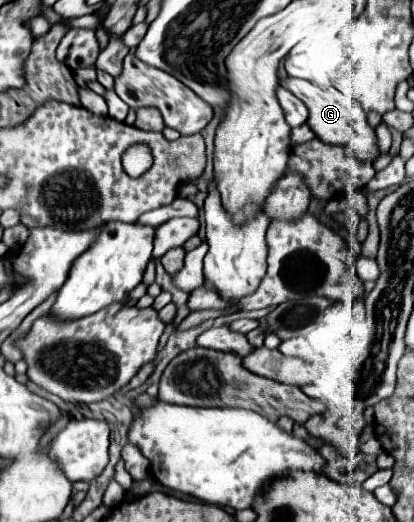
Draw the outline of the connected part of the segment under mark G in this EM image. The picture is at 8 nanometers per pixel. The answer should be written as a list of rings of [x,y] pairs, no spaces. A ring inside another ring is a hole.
[[[287,77],[287,79],[281,79],[281,85],[287,87],[293,95],[301,97],[301,101],[305,101],[307,109],[309,109],[309,119],[307,119],[307,125],[313,129],[313,133],[329,143],[329,145],[347,145],[351,147],[353,155],[359,159],[359,161],[365,161],[365,163],[373,163],[381,151],[379,151],[379,139],[377,139],[377,133],[375,129],[369,125],[367,117],[365,117],[365,111],[361,109],[361,105],[357,105],[357,99],[351,99],[351,97],[345,97],[341,91],[337,91],[335,87],[329,87],[329,89],[323,89],[311,81],[305,81],[305,79],[293,79],[293,77]]]

